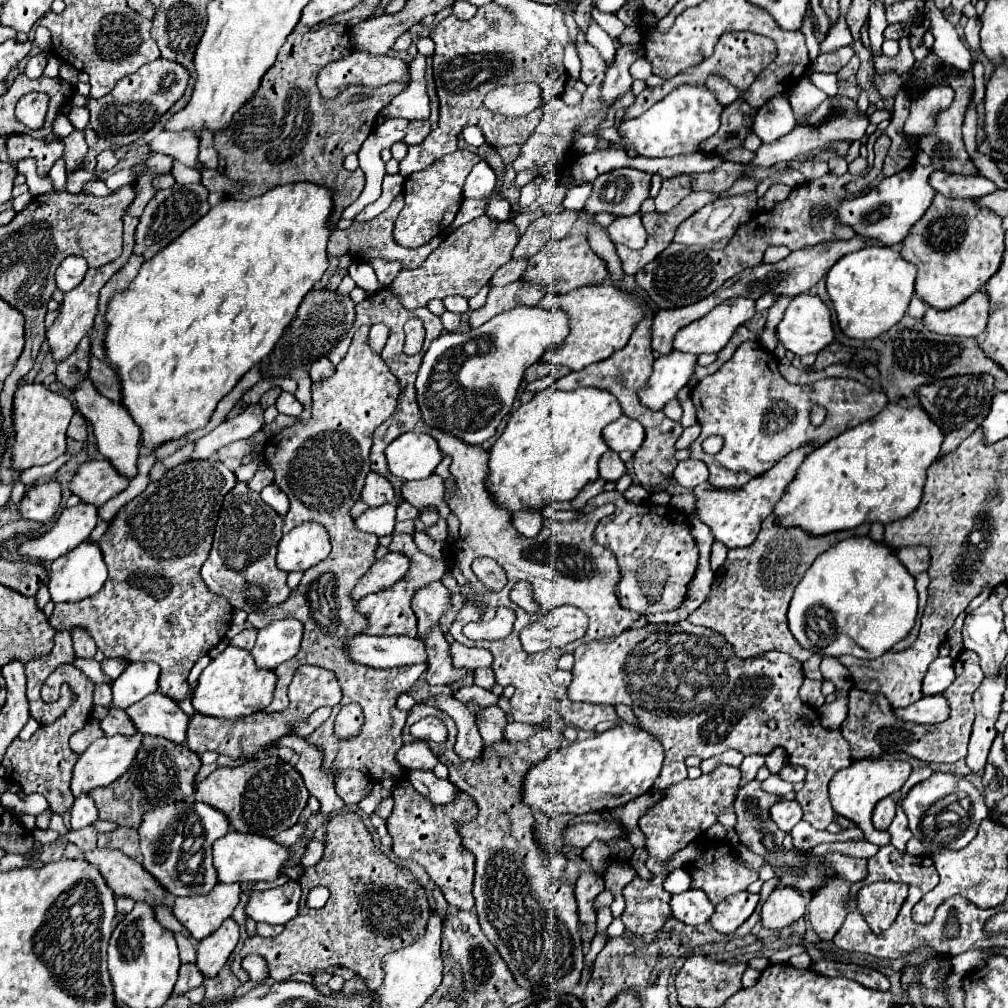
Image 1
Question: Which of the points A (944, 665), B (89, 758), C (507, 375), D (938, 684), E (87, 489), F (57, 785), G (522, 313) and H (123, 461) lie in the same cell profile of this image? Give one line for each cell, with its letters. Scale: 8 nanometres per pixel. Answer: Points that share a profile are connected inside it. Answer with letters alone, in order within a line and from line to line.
A D
B
C G
E
F
H

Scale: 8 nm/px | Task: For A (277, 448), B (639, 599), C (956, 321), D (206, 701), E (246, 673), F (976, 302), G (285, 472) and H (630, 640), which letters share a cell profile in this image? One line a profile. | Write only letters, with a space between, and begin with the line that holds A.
A G
B
C F
D E
H

